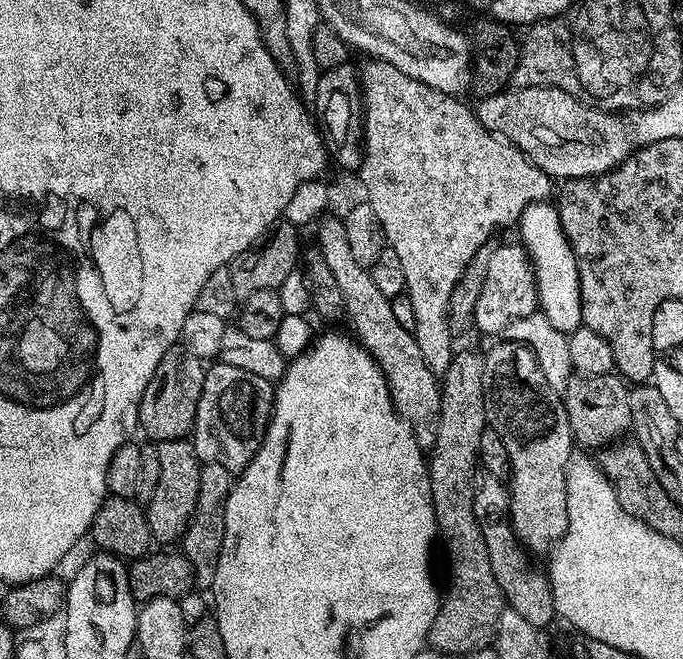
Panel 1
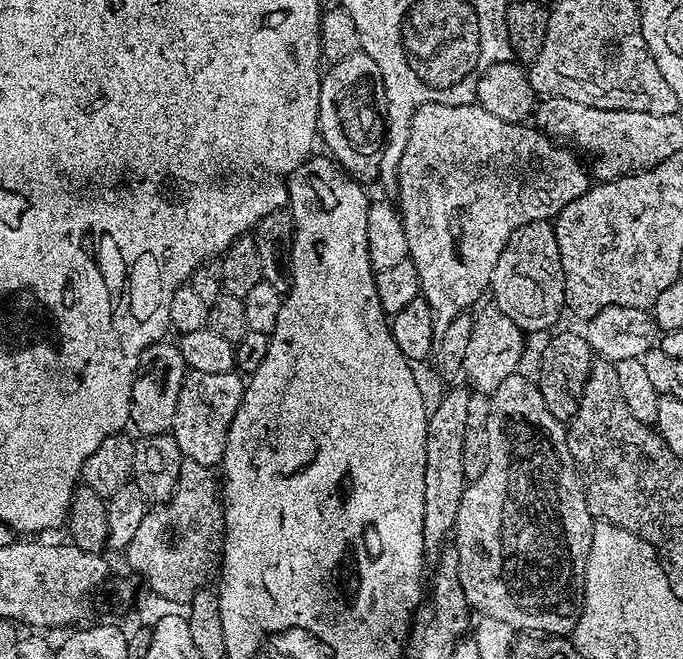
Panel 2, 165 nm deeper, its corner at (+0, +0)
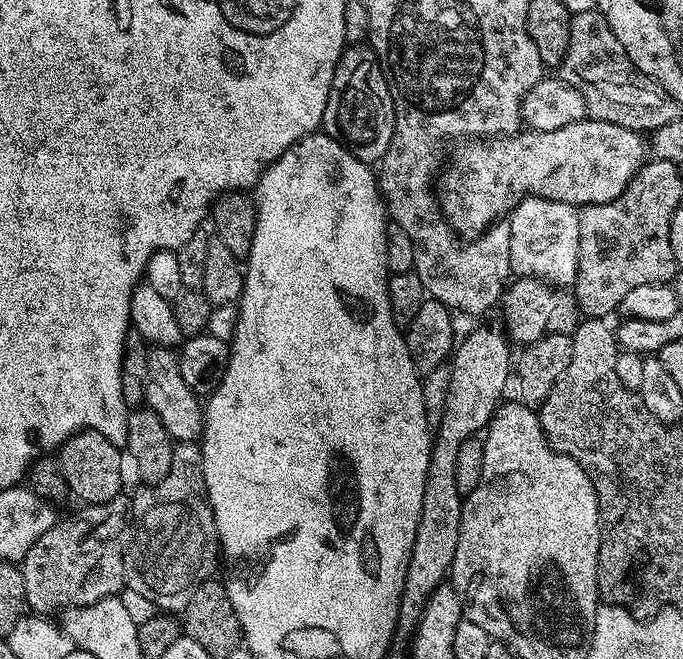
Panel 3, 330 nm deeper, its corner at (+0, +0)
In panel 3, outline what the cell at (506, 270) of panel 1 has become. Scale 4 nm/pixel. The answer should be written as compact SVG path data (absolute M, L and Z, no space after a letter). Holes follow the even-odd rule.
M525 196L507 217L510 226L510 266L520 278L543 280L553 286L572 286L578 270L578 211L566 202Z

